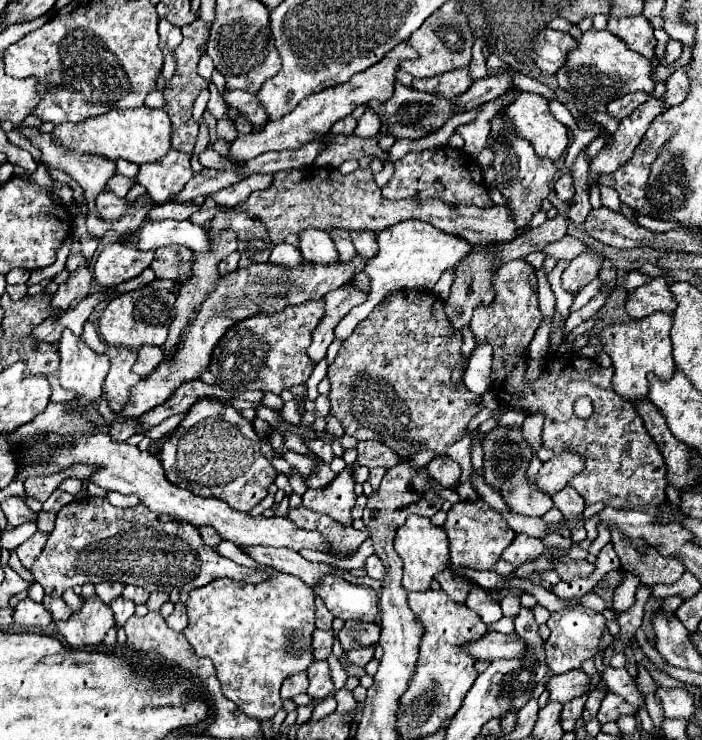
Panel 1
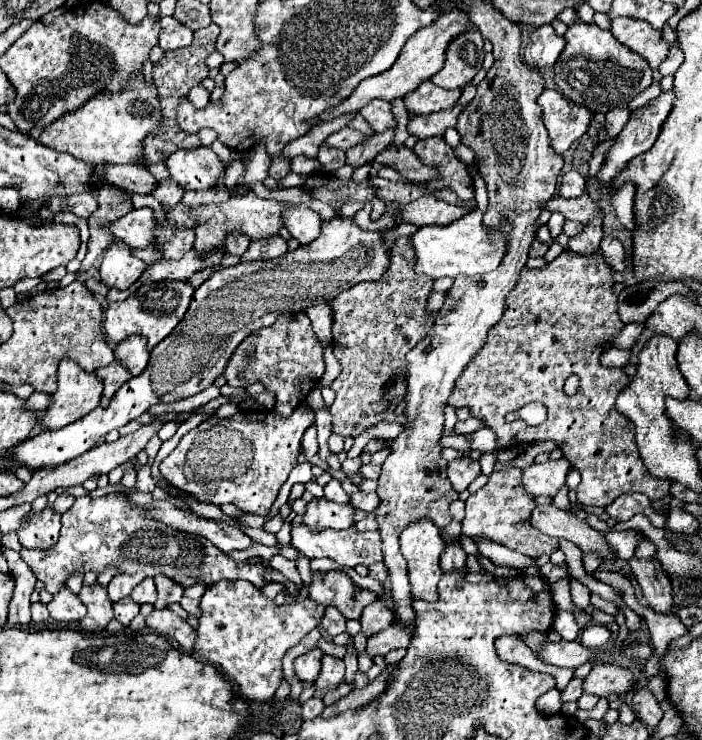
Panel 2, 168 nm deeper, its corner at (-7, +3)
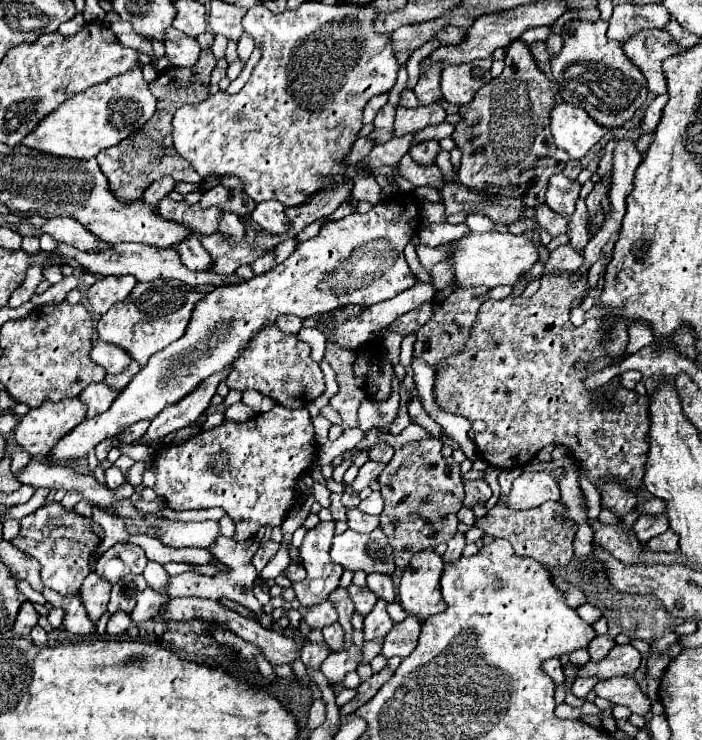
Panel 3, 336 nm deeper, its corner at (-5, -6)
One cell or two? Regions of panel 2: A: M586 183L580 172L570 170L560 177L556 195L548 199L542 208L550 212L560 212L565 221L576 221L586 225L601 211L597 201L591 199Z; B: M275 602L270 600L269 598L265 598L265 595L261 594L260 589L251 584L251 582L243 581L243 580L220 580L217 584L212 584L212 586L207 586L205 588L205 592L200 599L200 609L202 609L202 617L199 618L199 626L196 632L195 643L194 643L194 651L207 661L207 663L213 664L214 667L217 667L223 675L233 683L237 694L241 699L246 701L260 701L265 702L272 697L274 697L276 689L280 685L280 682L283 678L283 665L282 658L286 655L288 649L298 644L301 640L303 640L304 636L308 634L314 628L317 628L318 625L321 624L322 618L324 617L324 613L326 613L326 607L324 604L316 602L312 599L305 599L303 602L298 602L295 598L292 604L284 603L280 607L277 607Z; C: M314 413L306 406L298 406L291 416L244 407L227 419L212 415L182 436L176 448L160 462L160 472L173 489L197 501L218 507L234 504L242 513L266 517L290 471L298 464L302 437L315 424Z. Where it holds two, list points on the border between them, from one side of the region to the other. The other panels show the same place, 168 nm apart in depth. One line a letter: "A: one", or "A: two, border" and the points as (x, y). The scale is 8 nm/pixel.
A: two, border (587, 190), (577, 197), (567, 198), (556, 195)
B: one
C: one

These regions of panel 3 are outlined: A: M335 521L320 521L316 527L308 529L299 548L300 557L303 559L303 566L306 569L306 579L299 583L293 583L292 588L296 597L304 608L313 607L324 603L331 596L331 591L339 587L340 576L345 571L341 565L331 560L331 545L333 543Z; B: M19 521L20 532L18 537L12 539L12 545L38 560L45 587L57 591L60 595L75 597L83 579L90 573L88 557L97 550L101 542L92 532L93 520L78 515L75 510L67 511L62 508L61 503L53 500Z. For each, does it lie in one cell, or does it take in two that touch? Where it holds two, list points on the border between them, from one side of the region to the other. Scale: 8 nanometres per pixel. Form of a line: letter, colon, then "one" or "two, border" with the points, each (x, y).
A: one
B: one

